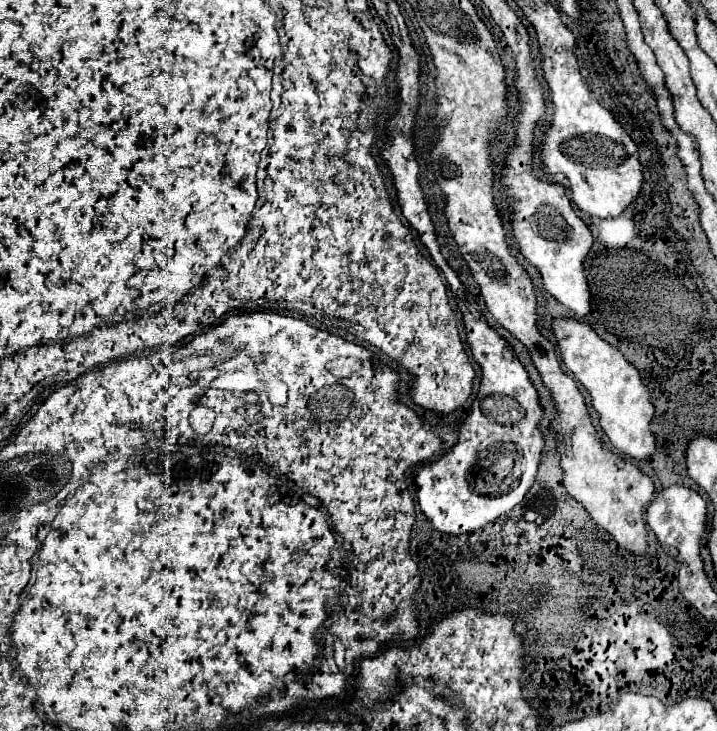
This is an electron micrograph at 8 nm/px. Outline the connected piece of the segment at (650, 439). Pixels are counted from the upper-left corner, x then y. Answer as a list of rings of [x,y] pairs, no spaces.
[[[558,318],[552,322],[552,332],[564,366],[574,376],[574,380],[588,390],[592,406],[598,412],[600,428],[610,438],[612,446],[632,458],[648,458],[656,450],[654,436],[648,428],[654,416],[654,406],[638,370],[628,364],[614,346],[598,338],[598,334],[588,324],[582,324],[574,318]]]

